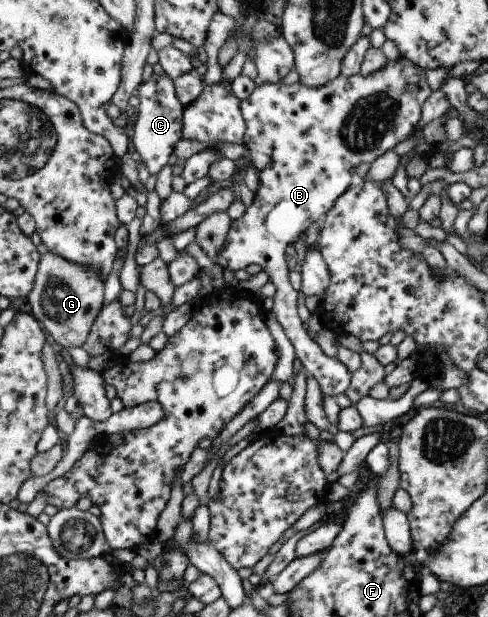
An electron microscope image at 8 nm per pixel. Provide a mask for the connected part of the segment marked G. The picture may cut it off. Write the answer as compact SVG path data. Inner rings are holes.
M49 251L42 256L35 287L28 298L28 302L31 307L31 314L43 324L47 333L51 334L51 337L63 347L64 351L85 345L91 335L94 323L104 308L103 288L105 288L105 284L100 278L98 270L68 262L65 258Z

